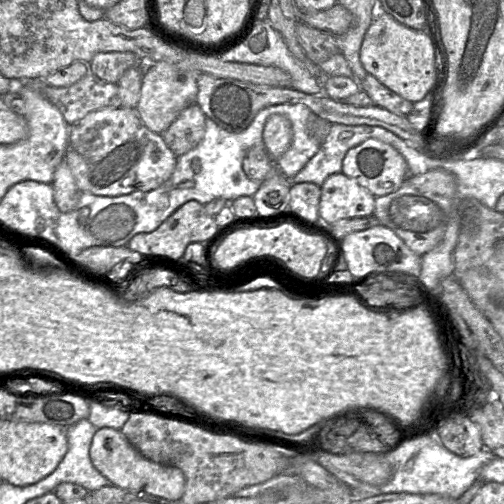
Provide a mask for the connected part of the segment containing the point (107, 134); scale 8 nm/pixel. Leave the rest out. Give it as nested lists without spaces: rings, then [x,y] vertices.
[[[120,107],[90,112],[78,123],[70,126],[64,160],[82,193],[115,197],[134,191],[148,192],[158,188],[172,175],[177,157],[167,147],[161,134],[152,132],[144,125],[136,108]]]

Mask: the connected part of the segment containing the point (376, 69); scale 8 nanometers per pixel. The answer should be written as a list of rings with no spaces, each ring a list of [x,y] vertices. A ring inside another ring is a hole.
[[[385,12],[378,19],[374,19],[368,28],[361,45],[360,60],[368,74],[373,75],[387,88],[412,103],[421,101],[428,93],[431,95],[435,92],[439,69],[436,64],[435,48],[425,27],[424,31],[413,30]]]

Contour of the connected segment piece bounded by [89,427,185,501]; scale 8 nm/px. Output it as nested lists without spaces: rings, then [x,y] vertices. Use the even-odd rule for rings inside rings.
[[[108,427],[98,429],[90,445],[89,457],[93,466],[114,486],[143,491],[169,501],[180,501],[184,493],[185,476],[179,468],[155,463],[145,458],[120,430]]]

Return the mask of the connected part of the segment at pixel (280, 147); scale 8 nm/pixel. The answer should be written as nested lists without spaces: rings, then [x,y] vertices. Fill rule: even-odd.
[[[279,114],[271,115],[263,129],[263,143],[275,162],[290,147],[292,141],[292,127],[290,121]]]

